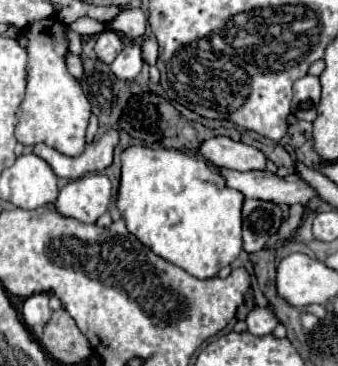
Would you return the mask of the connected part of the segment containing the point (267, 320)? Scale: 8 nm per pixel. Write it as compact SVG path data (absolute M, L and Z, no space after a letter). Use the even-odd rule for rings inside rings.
M254 307L246 317L246 325L248 325L248 333L252 333L254 337L264 337L274 331L274 327L278 325L278 319L274 317L270 307L268 309Z

